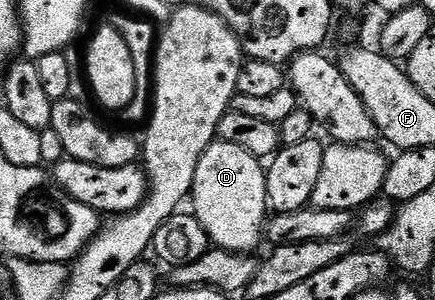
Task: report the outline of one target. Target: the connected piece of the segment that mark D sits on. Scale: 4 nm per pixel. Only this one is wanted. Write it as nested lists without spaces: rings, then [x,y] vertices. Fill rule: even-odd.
[[[215,141],[202,154],[196,169],[192,192],[193,210],[208,229],[210,242],[223,251],[257,252],[262,230],[267,230],[270,194],[266,184],[267,168],[263,160],[235,143]]]

